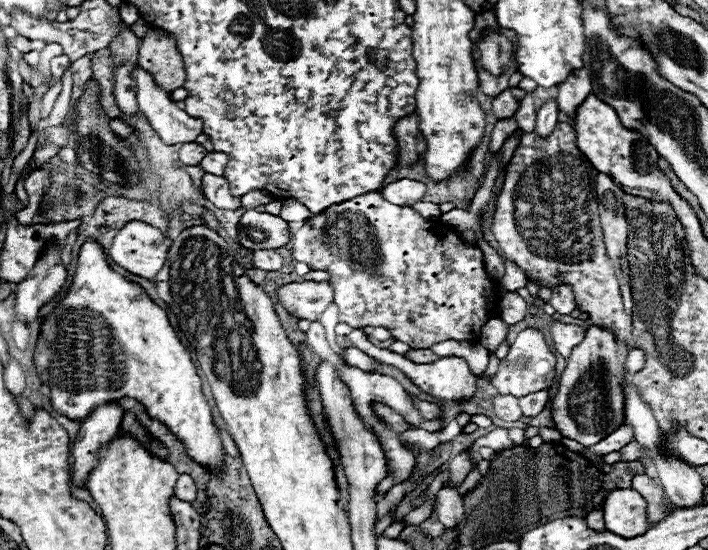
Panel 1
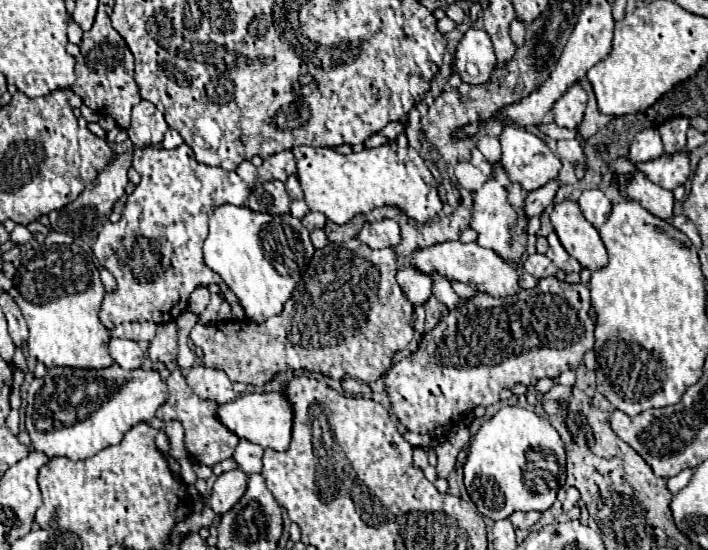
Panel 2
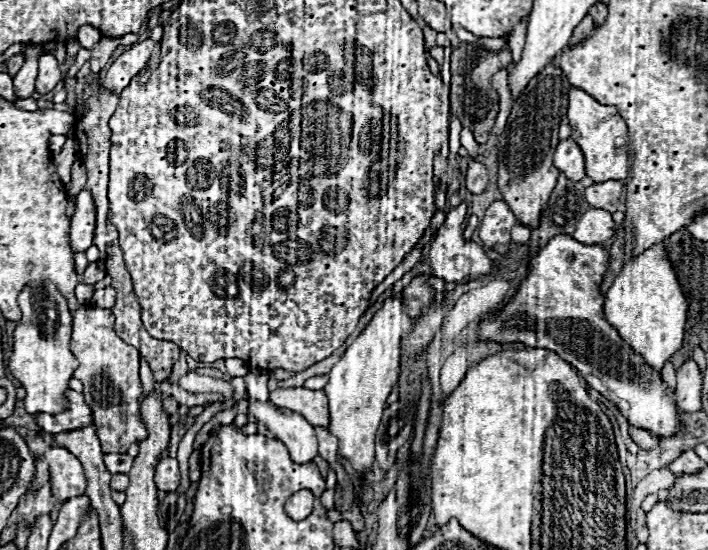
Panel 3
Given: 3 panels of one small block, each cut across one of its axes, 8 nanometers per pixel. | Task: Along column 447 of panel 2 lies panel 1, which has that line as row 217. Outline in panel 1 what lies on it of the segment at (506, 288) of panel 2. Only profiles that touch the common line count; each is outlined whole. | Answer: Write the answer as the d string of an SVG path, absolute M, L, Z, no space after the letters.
M248 210L238 224L238 242L246 250L278 250L290 240L288 222L268 212Z

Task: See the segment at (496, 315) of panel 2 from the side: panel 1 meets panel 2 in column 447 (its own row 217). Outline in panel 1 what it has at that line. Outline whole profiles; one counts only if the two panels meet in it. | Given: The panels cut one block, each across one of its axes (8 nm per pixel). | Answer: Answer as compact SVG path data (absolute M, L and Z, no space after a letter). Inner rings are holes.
M366 192L356 200L334 204L328 212L314 218L316 226L302 226L294 236L298 246L298 258L312 270L326 270L332 276L334 304L340 308L340 318L352 328L382 326L388 328L394 340L408 344L410 348L430 348L444 340L476 342L482 326L498 316L496 282L488 276L484 266L484 254L468 246L454 228L444 226L438 220L422 218L410 206L396 206L388 202L380 192ZM352 244L366 252L366 258L376 264L354 264L350 260Z

